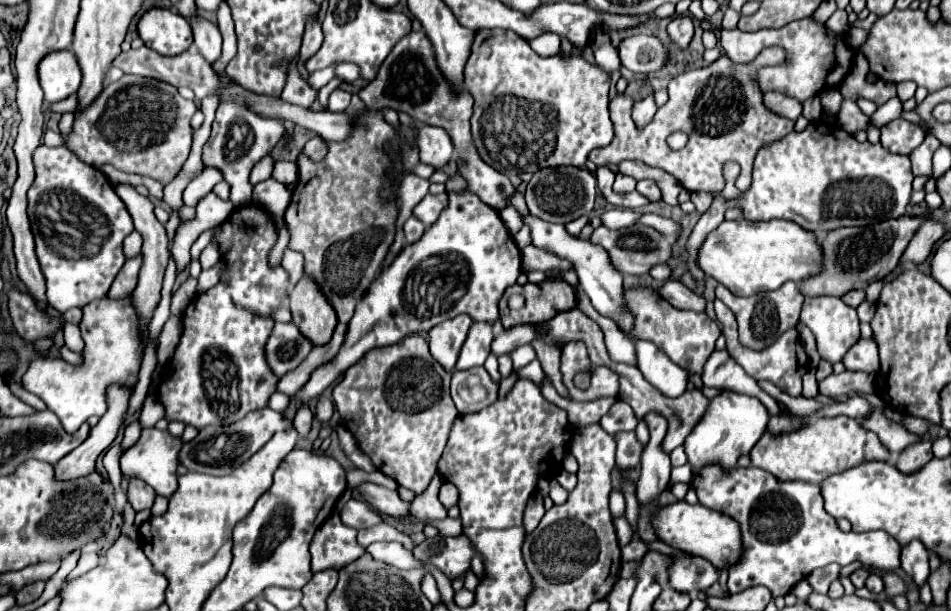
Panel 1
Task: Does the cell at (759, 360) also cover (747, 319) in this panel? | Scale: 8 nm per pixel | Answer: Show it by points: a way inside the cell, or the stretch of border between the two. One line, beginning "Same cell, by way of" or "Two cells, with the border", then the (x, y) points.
Two cells, with the border (717, 298), (734, 312), (738, 324), (739, 342), (744, 347), (763, 351), (763, 348), (770, 347), (771, 344)

